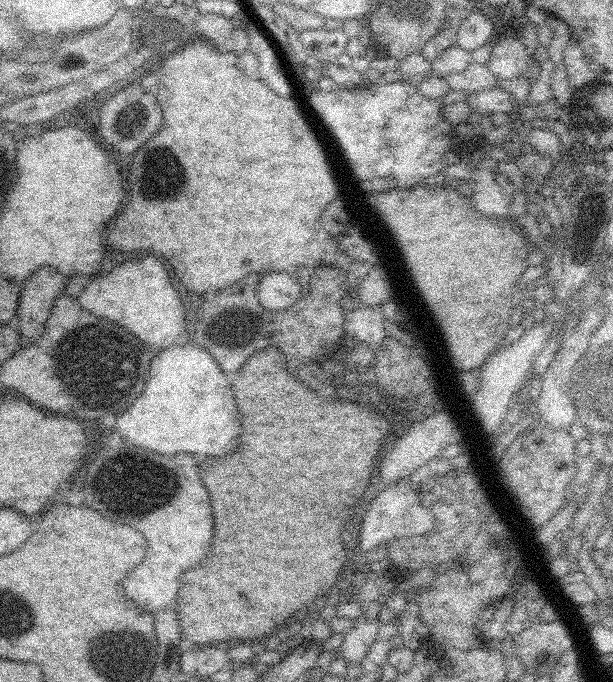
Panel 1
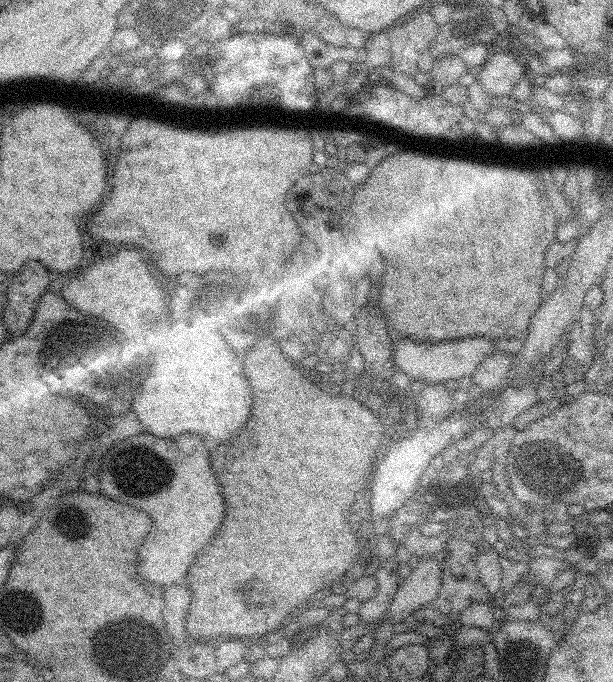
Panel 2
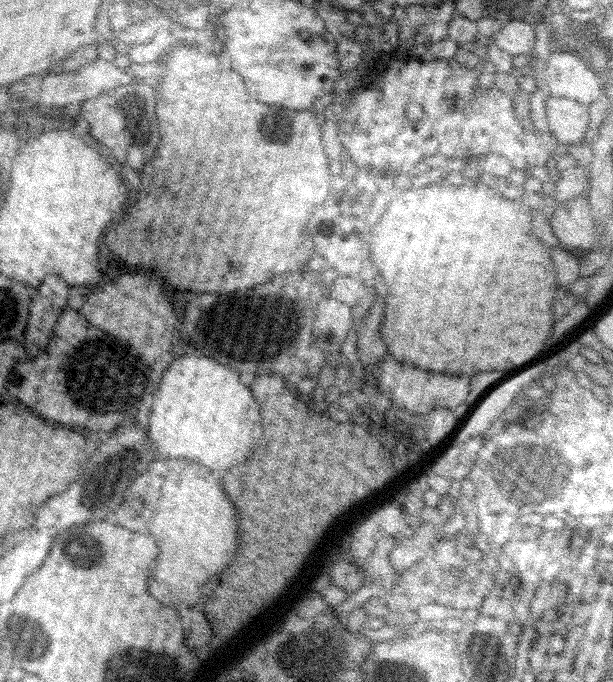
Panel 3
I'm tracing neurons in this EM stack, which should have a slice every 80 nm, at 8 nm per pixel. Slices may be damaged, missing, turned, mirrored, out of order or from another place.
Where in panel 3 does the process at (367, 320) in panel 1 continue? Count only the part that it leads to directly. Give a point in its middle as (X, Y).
(332, 320)

